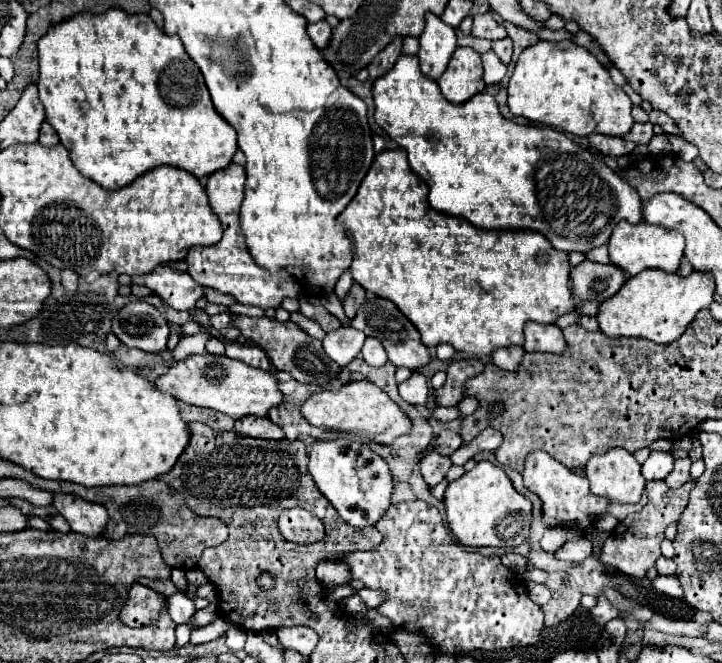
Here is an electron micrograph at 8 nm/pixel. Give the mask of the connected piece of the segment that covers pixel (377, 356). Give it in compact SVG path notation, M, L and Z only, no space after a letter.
M366 337L366 343L362 347L362 357L372 367L382 367L388 361L382 343L380 341L374 341L374 337Z

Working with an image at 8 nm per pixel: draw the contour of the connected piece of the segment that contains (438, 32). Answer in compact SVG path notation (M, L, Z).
M426 13L426 27L420 35L418 51L420 71L436 81L444 73L454 51L456 51L456 31L450 29L450 25L446 25L434 13Z

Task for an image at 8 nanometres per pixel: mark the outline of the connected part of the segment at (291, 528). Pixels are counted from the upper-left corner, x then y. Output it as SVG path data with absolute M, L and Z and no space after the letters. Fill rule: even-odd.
M302 507L286 509L278 517L278 529L286 541L308 545L324 537L324 523Z

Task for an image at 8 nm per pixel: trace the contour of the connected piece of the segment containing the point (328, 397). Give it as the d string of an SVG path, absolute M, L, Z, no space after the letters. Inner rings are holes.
M350 381L338 389L322 389L304 401L300 411L304 419L314 427L352 433L380 445L390 445L396 437L410 431L410 419L406 413L402 413L402 409L370 381Z

